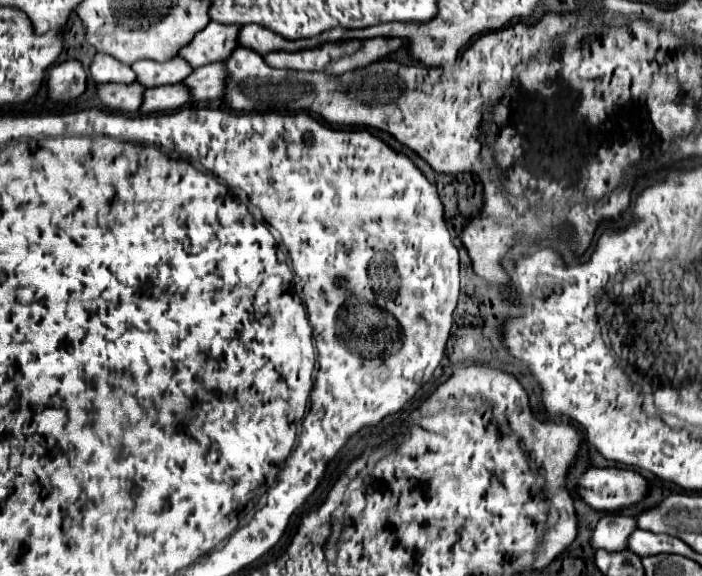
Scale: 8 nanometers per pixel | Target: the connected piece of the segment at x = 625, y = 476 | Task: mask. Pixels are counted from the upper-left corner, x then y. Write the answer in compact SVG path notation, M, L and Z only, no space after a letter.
M591 467L579 479L577 493L597 511L619 511L639 503L649 493L649 483L635 471Z

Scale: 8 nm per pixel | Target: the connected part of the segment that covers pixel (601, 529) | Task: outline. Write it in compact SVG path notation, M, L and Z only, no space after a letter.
M607 513L597 523L593 537L591 537L591 545L595 549L609 549L609 551L627 549L625 541L629 539L629 533L633 533L633 529L637 529L635 519L615 515L615 513Z

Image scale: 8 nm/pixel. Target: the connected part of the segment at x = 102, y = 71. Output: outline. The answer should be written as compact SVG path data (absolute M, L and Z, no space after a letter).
M105 53L95 55L95 61L91 65L91 73L99 85L113 83L113 81L133 83L137 79L137 75L133 73L133 69L129 65L121 65L121 61L117 61L115 57L109 57Z

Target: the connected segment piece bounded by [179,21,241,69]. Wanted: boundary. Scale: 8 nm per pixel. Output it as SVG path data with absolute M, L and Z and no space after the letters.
M211 21L203 31L199 31L193 41L179 51L179 57L189 61L189 65L203 67L215 61L225 61L233 49L237 49L237 33L239 25L223 25Z

